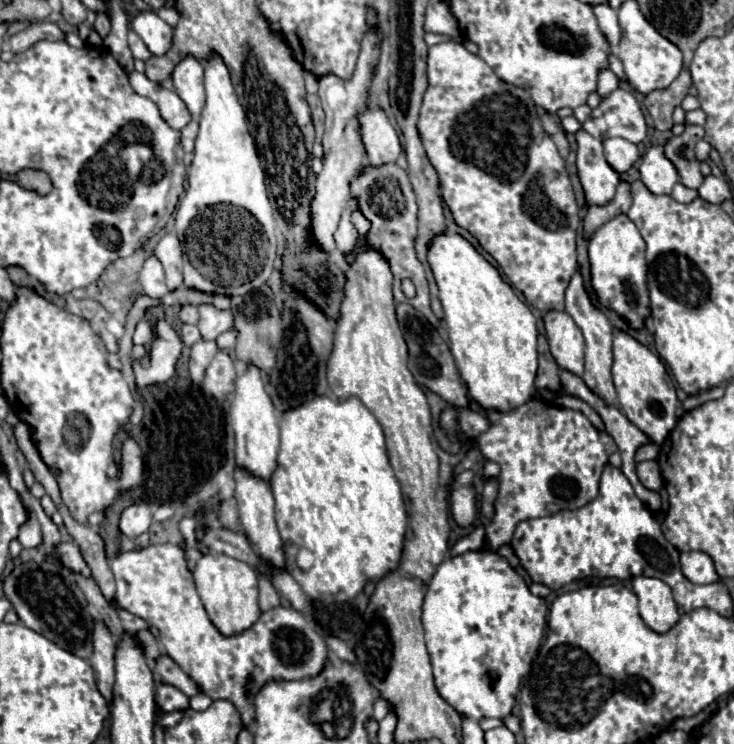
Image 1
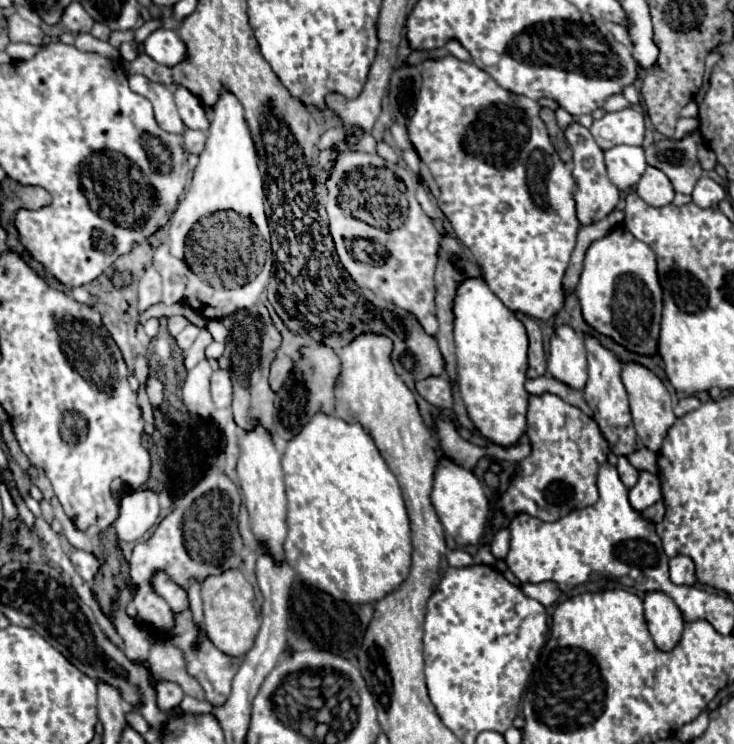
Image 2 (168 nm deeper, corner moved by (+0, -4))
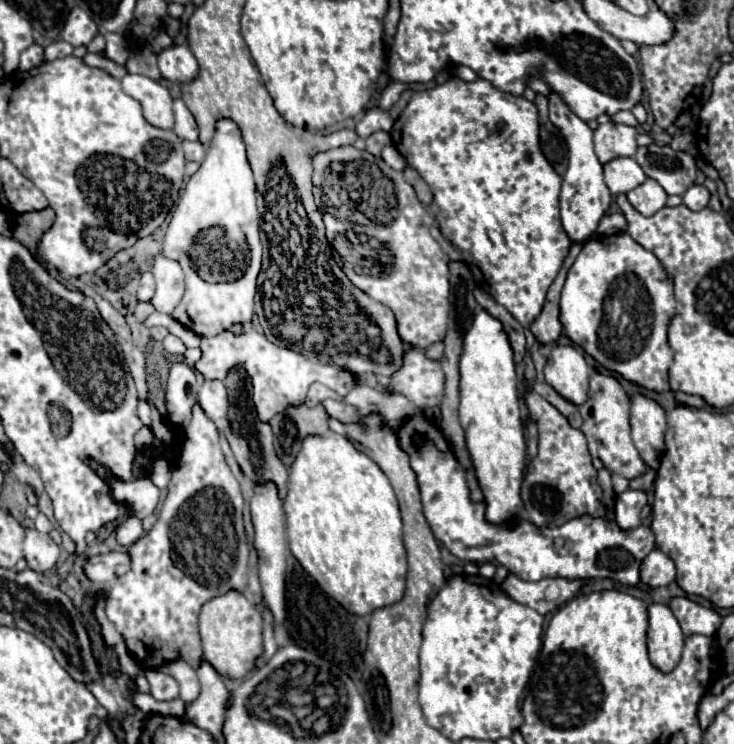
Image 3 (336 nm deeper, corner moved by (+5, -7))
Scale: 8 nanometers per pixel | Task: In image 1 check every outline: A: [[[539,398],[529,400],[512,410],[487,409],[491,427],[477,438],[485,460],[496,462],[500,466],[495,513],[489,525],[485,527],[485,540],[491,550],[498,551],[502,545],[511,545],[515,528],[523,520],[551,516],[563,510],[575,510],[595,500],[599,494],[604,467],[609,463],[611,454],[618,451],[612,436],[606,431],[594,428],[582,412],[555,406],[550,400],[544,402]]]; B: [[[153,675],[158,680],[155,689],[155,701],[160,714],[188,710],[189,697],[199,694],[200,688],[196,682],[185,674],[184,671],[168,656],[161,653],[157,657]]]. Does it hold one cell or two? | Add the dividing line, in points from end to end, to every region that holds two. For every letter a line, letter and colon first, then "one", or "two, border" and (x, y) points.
A: one
B: two, border (158, 682), (171, 683), (188, 697)

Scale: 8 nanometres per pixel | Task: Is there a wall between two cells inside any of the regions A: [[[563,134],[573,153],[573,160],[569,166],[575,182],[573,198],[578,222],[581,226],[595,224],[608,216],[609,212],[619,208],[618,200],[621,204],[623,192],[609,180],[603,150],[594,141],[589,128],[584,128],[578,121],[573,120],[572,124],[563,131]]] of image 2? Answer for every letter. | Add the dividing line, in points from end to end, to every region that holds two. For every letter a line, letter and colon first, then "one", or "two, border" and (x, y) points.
A: one

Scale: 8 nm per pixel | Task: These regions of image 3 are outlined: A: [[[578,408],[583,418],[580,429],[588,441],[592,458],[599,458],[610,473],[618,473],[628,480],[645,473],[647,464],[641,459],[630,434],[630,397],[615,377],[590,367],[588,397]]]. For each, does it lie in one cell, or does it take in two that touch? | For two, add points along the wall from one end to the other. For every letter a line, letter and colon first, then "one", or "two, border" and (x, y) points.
A: one

